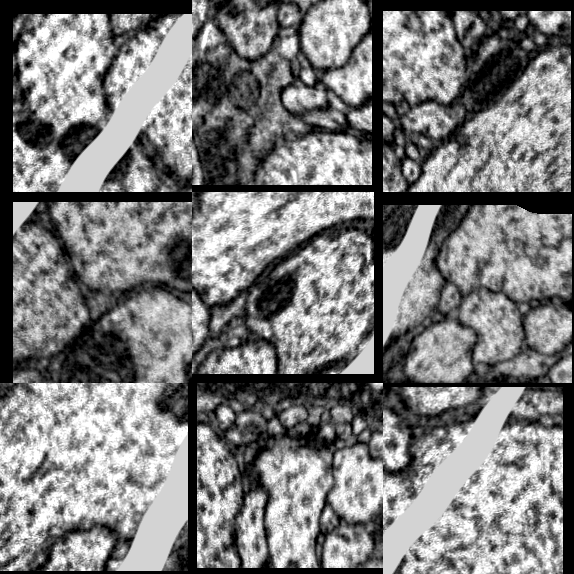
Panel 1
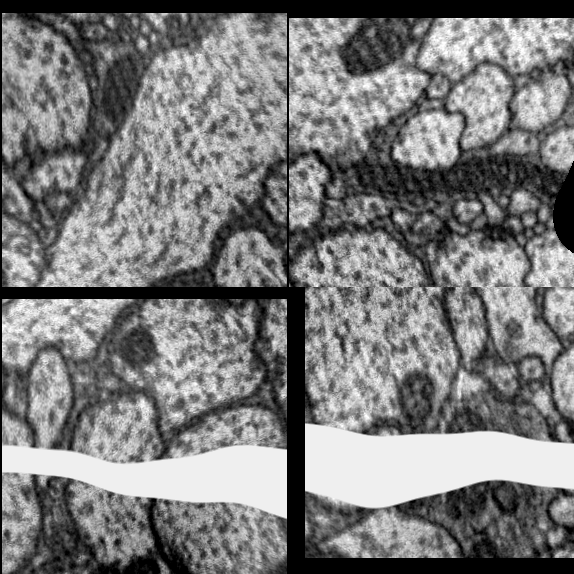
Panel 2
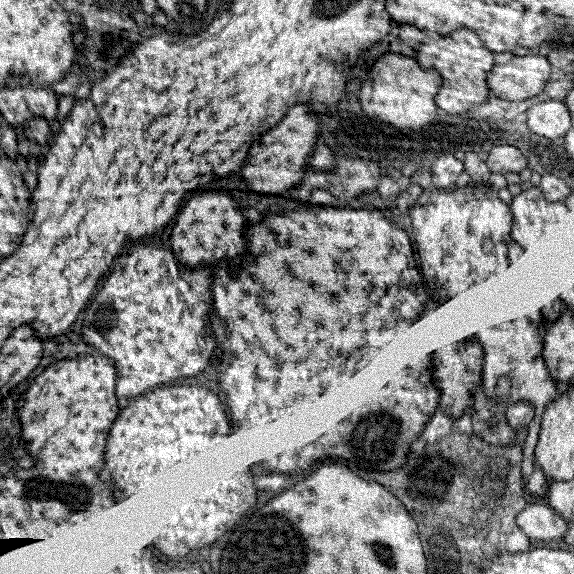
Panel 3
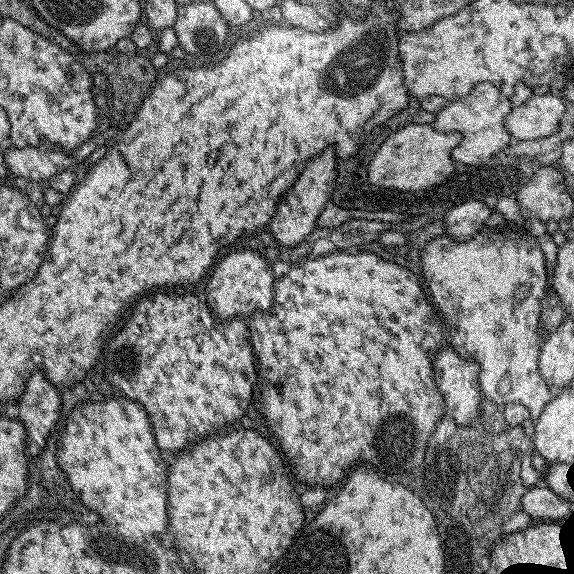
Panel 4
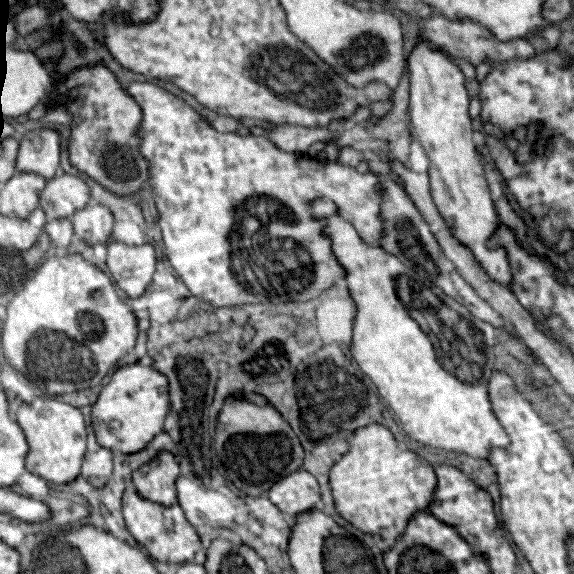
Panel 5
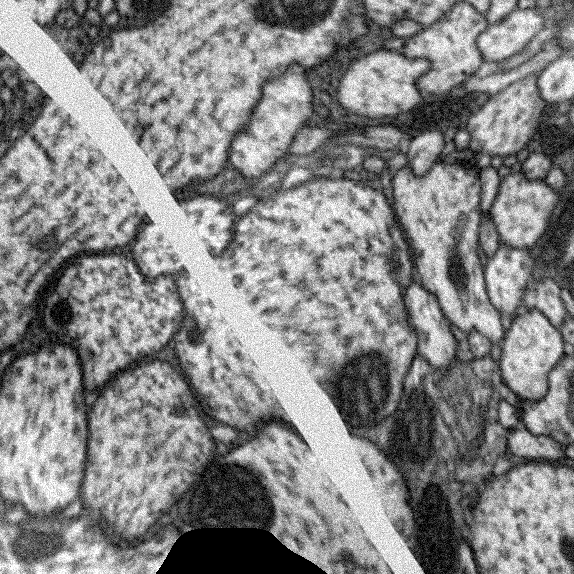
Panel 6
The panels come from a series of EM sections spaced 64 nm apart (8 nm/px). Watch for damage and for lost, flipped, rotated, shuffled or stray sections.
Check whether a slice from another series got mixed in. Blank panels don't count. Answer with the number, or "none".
5

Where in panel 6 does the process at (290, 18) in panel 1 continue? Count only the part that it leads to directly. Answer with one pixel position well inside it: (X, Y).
(479, 346)

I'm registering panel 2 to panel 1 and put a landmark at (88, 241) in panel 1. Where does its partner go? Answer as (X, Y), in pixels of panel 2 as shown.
(331, 385)

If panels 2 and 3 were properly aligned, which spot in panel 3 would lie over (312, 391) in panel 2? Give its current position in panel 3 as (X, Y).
(236, 405)

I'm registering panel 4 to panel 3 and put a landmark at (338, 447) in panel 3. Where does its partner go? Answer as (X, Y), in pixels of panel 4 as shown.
(366, 449)

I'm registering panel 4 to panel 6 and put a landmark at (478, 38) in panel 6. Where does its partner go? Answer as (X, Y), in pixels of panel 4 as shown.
(503, 116)

